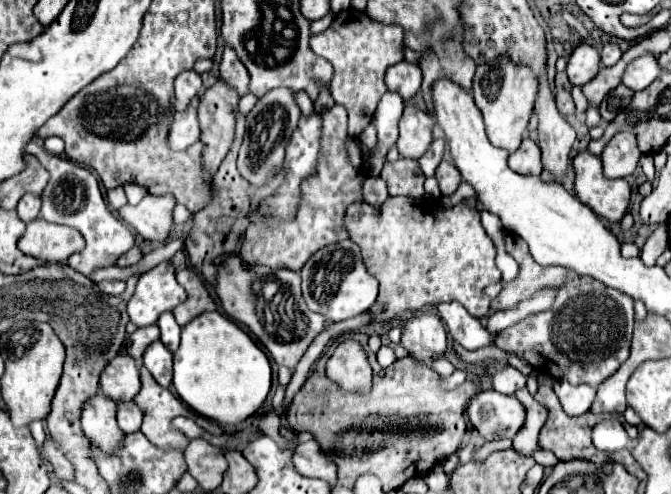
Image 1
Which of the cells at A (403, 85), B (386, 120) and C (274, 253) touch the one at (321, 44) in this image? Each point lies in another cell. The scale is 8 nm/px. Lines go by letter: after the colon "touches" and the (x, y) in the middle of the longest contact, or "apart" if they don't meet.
A: touches (385, 73)
B: touches (377, 104)
C: touches (346, 116)

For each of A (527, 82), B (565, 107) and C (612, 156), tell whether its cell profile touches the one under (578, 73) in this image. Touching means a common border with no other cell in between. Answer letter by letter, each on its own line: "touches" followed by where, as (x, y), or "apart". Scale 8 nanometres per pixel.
A: apart
B: touches (568, 79)
C: apart

